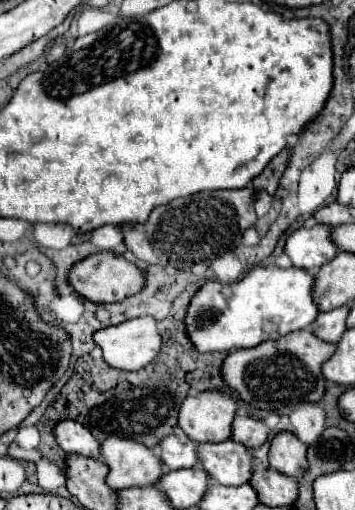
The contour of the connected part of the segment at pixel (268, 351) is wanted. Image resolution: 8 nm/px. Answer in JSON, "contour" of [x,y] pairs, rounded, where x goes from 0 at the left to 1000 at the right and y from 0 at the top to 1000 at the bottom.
{"contour":[[[868,645],[828,649],[800,665],[749,669],[704,688],[659,688],[625,712],[631,751],[710,802],[794,802],[839,790],[890,790],[913,775],[918,747],[901,720],[941,692],[941,676],[901,669]]]}

